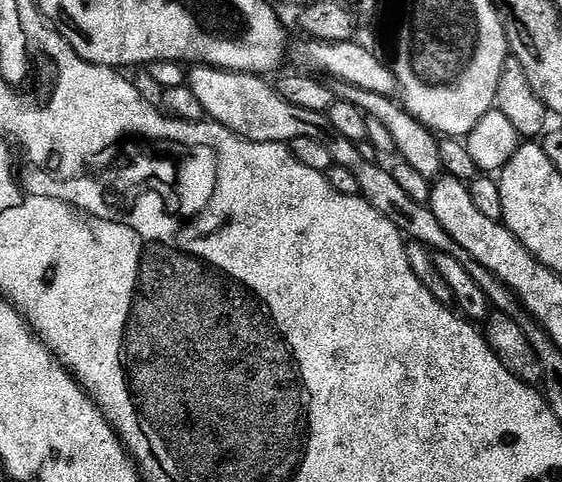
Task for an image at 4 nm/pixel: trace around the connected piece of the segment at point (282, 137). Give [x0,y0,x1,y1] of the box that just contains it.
[187,66,523,316]

